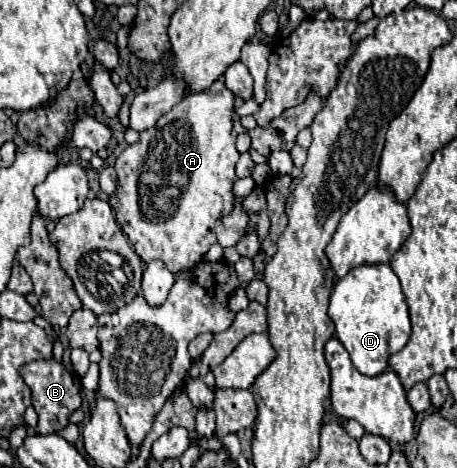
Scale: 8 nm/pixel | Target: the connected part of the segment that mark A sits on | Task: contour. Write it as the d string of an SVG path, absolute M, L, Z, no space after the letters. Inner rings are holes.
M220 77L220 79L216 79L206 91L202 91L202 93L190 93L190 95L186 95L184 99L182 99L182 103L178 103L178 105L174 105L172 107L172 111L168 111L166 115L162 115L160 119L158 119L158 123L152 127L152 129L146 129L146 131L142 131L140 133L140 141L138 143L134 143L134 145L128 145L120 155L118 155L118 159L116 159L116 165L114 165L114 169L116 169L116 173L118 173L118 189L116 189L116 193L114 195L110 195L110 207L114 209L114 213L116 213L116 221L118 221L118 225L122 227L122 231L126 233L126 237L130 239L130 243L134 245L134 249L136 249L136 253L146 261L146 263L150 263L150 261L154 261L154 259L158 259L158 261L162 261L170 271L184 271L184 269L190 269L192 265L198 265L200 261L202 261L202 255L210 249L210 245L214 245L216 243L216 235L214 235L214 223L216 223L216 219L220 219L222 215L228 215L230 213L230 207L234 205L234 193L232 193L232 185L234 185L234 181L238 179L236 177L236 173L234 173L234 165L236 165L236 161L238 161L238 157L240 157L240 153L236 151L236 147L234 147L234 143L236 143L236 131L232 129L232 115L234 115L234 93L232 91L228 91L226 89L226 85L224 85L224 77ZM142 175L148 175L148 185L146 185L146 189L154 189L154 185L150 185L150 179L154 179L152 175L158 175L158 183L162 183L162 185L158 185L158 187L166 187L166 191L164 191L164 199L166 199L166 205L168 205L168 215L158 215L158 219L148 219L146 215L146 209L154 209L154 205L150 207L150 199L146 197L146 195L142 195L142 209L140 209L140 191L138 191L138 179L142 179Z

